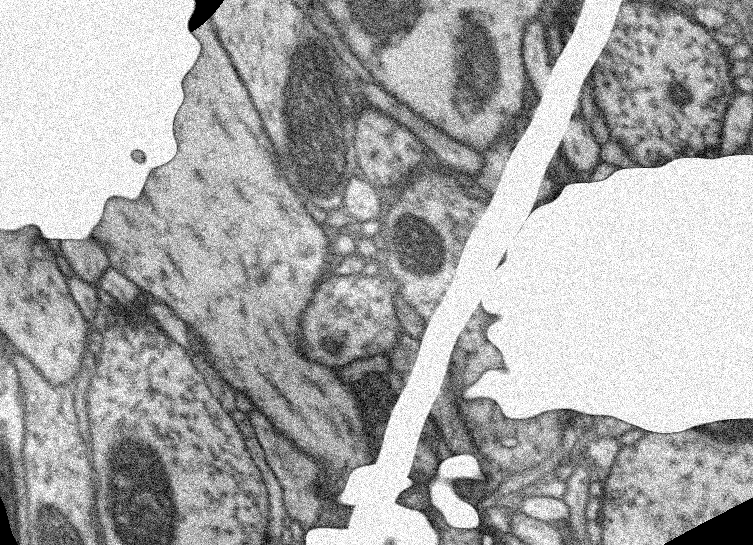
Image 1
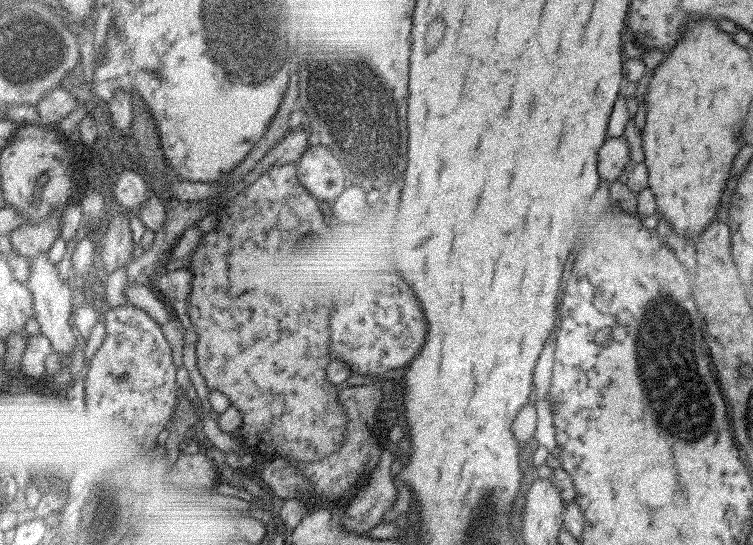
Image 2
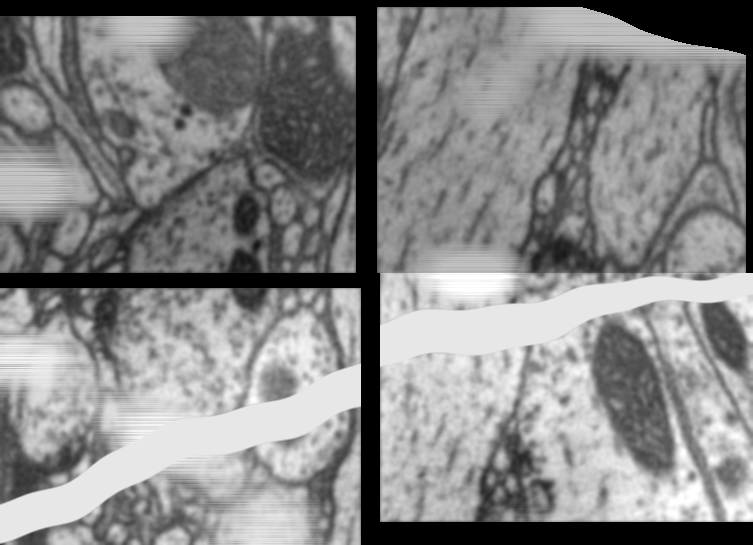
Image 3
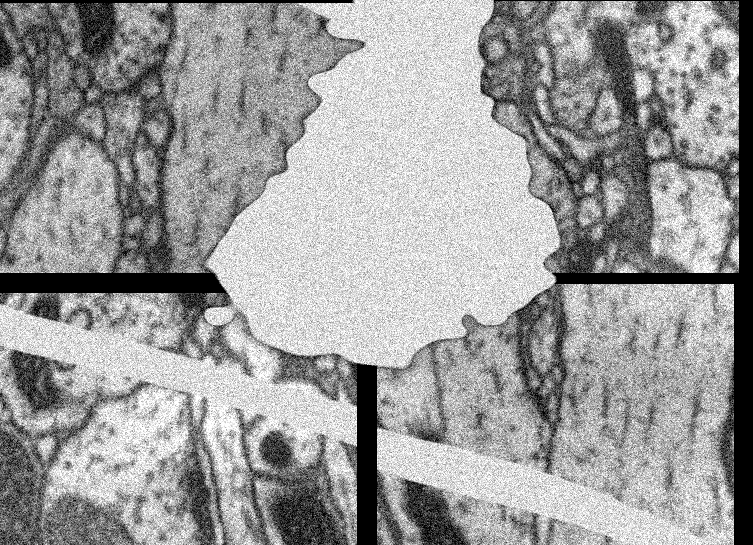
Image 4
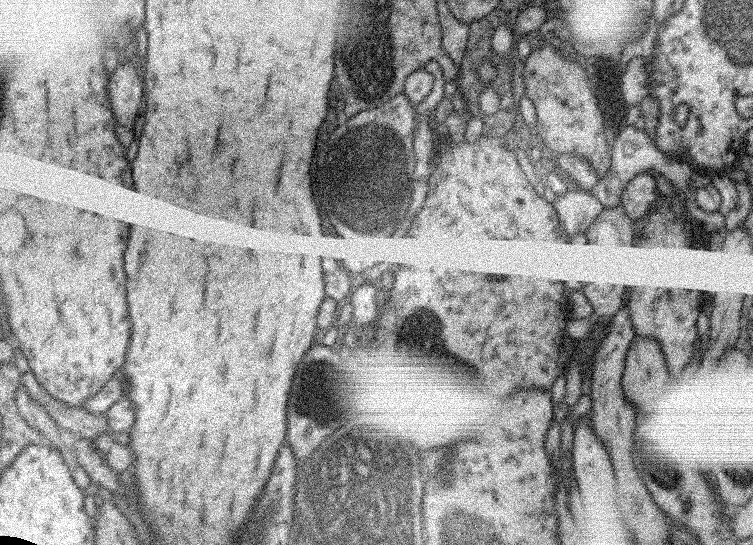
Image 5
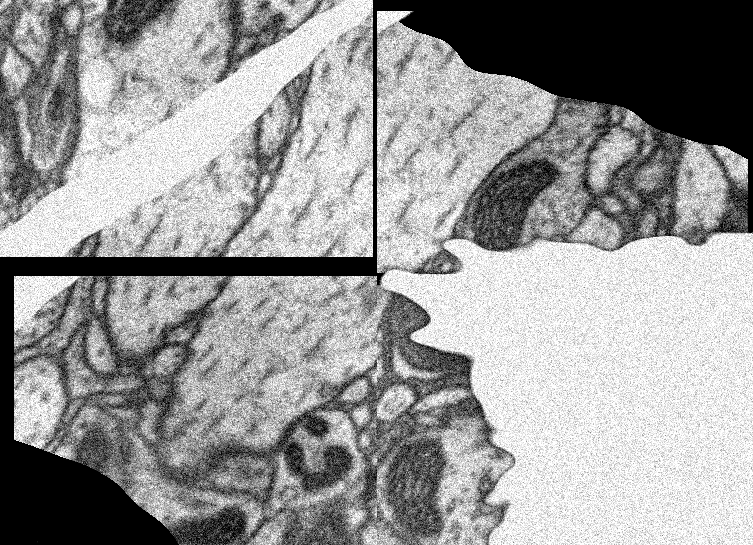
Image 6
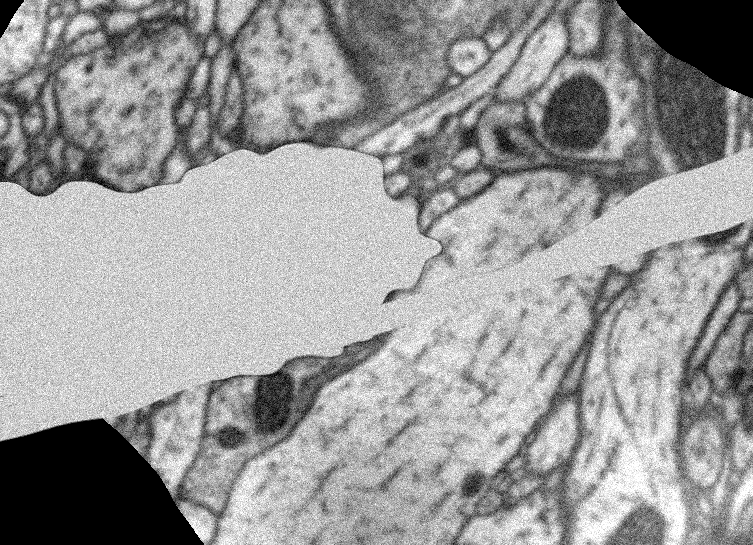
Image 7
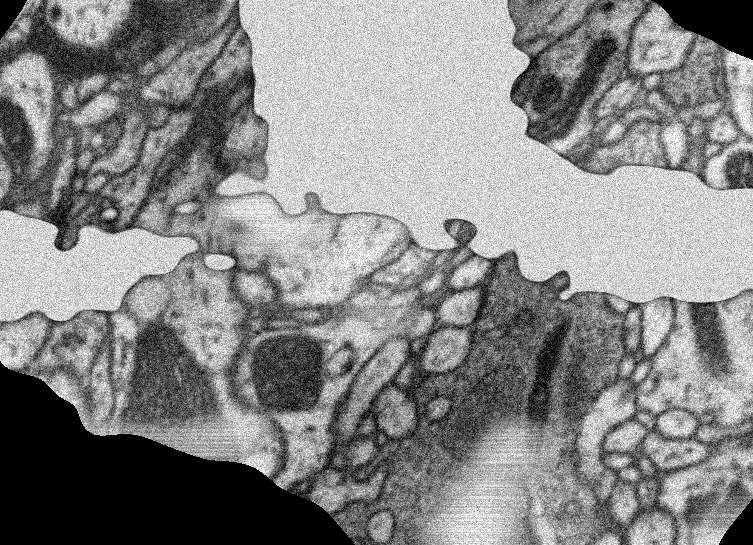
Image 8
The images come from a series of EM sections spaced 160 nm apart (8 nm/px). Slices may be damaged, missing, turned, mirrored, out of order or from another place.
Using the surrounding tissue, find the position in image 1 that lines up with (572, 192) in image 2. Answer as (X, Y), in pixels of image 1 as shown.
(142, 265)

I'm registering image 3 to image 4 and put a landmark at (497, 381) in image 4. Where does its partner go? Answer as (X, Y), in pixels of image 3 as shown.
(565, 467)

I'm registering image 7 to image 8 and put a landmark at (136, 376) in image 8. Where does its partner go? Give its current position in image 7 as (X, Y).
(716, 129)

